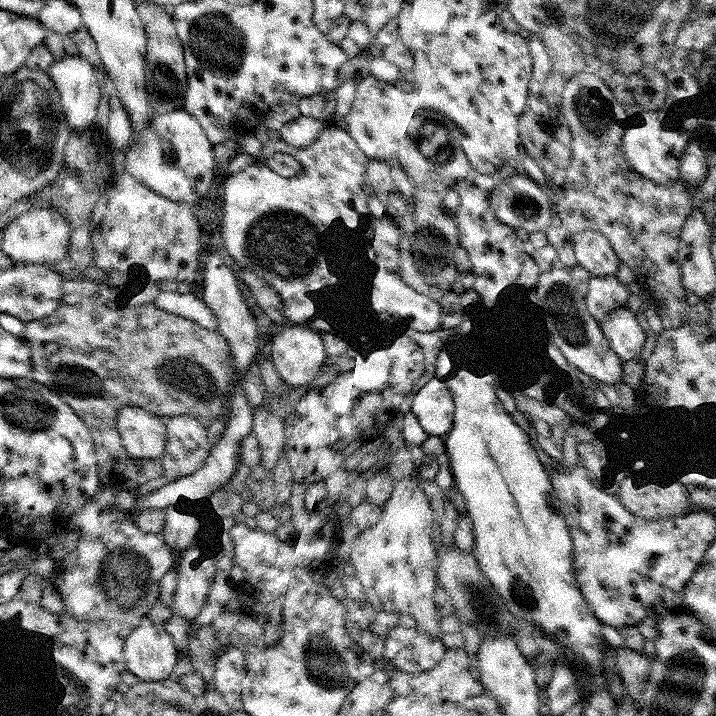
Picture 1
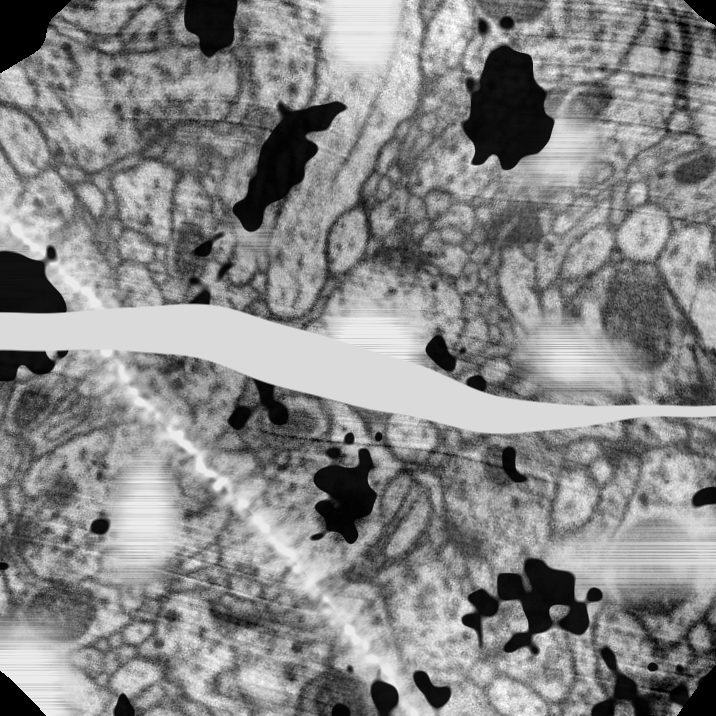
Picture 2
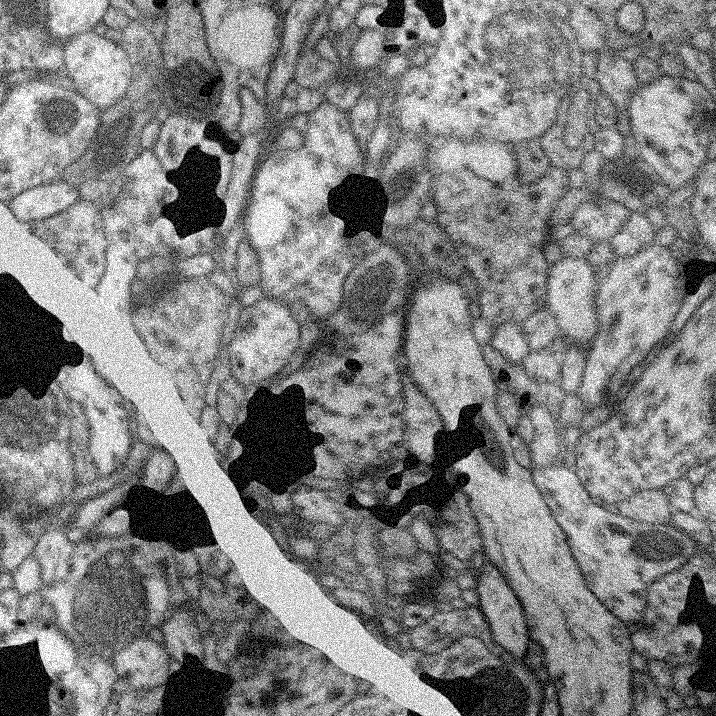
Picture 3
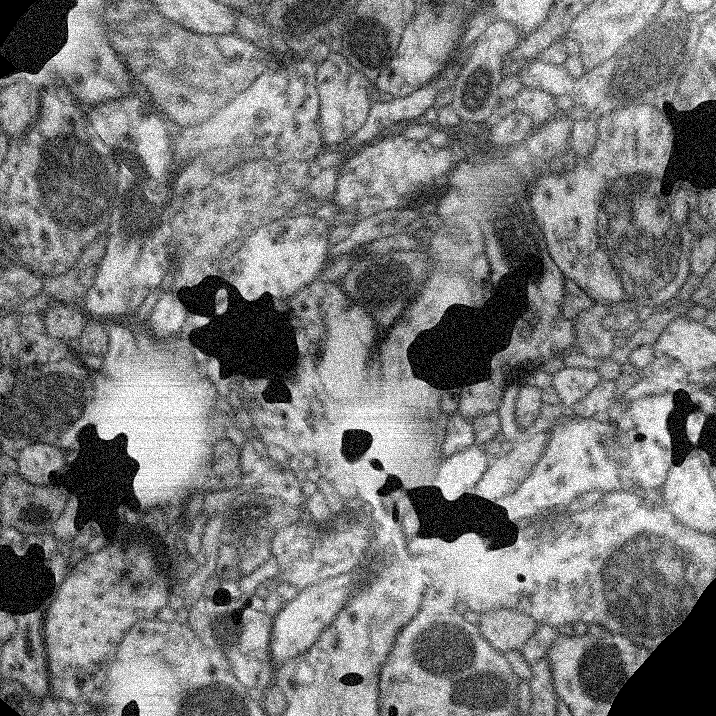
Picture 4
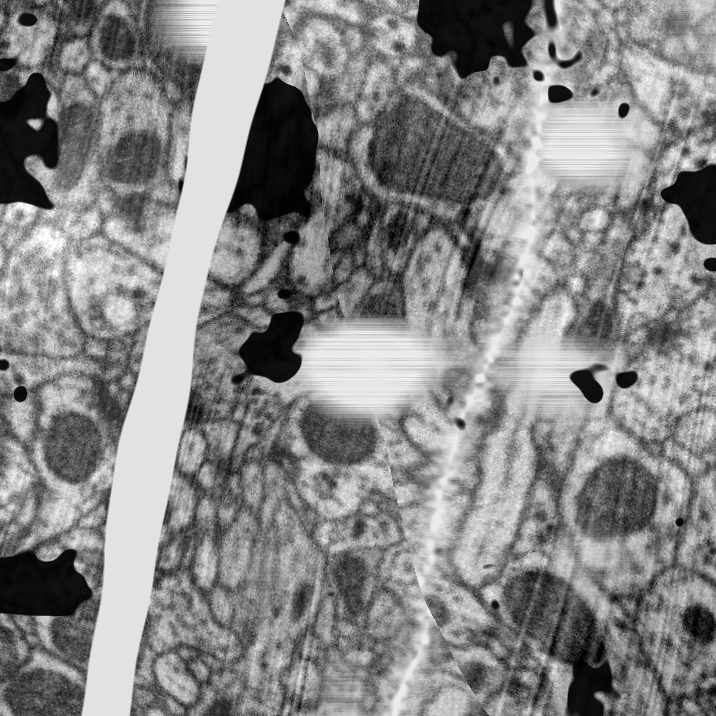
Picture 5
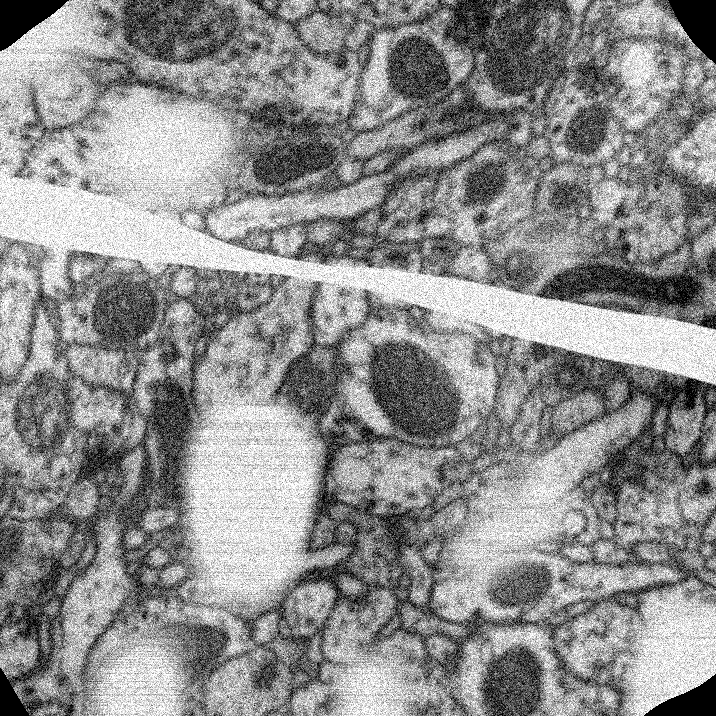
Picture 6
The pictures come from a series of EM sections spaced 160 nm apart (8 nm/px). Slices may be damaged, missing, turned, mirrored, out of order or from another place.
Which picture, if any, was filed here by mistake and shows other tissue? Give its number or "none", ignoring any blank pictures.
none

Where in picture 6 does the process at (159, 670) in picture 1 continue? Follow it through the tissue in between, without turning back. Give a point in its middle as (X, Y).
(687, 410)

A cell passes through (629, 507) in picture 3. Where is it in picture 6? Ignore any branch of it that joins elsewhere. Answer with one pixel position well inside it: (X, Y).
(321, 31)

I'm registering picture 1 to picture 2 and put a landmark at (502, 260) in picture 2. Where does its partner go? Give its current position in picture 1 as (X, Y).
(272, 557)

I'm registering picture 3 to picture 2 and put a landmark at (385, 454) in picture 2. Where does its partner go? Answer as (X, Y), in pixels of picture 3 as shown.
(285, 308)

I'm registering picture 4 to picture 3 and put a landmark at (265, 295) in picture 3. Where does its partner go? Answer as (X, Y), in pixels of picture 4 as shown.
(314, 225)

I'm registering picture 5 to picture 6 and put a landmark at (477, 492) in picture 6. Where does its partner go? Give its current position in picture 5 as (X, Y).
(230, 427)

